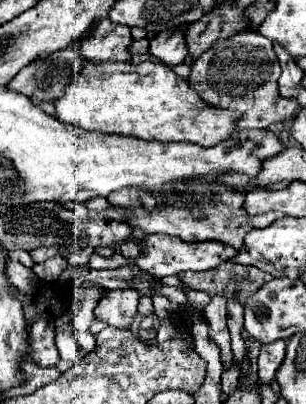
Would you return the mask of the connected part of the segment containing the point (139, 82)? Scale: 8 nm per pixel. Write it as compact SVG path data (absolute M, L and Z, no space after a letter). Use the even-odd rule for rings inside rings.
M144 60L140 64L96 64L86 62L84 68L66 82L64 94L54 102L56 118L84 130L134 136L140 140L160 142L194 142L200 146L216 146L236 128L240 114L206 104L188 82L176 76L168 66Z

